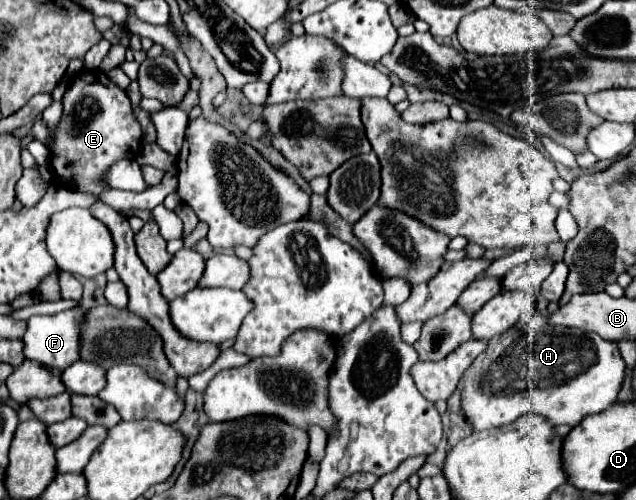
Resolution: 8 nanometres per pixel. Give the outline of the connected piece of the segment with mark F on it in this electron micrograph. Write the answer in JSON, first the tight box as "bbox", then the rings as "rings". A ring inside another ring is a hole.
{"bbox":[23,306,87,370],"rings":[[[77,306],[71,310],[59,312],[55,316],[31,316],[29,328],[23,336],[25,358],[37,360],[49,368],[59,368],[59,370],[65,370],[73,362],[77,362],[81,352],[81,322],[85,322],[85,314],[87,310]]]}

